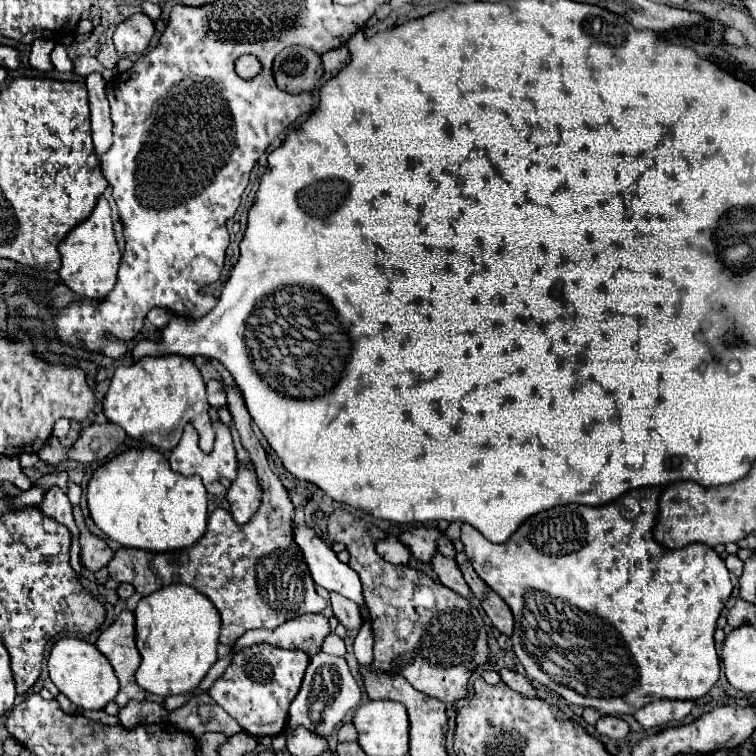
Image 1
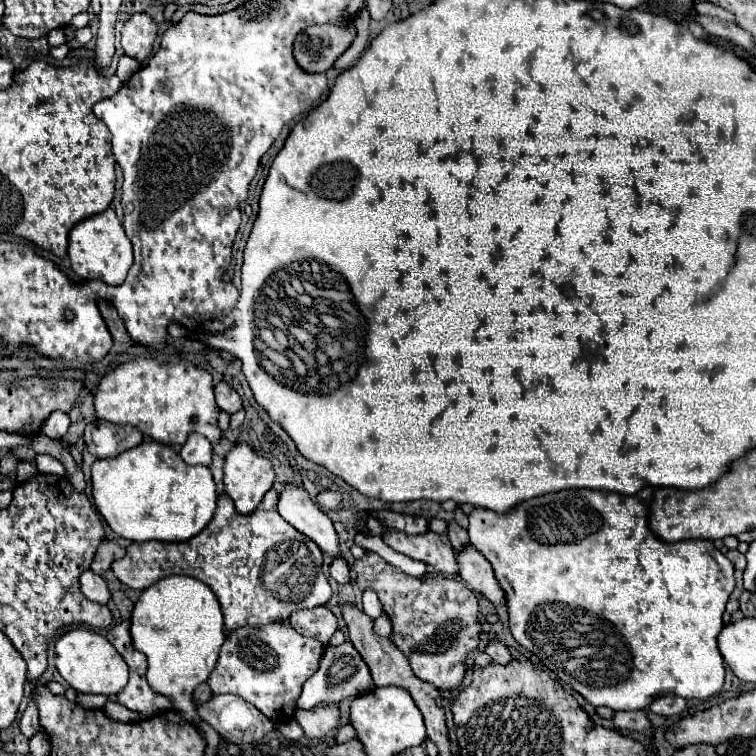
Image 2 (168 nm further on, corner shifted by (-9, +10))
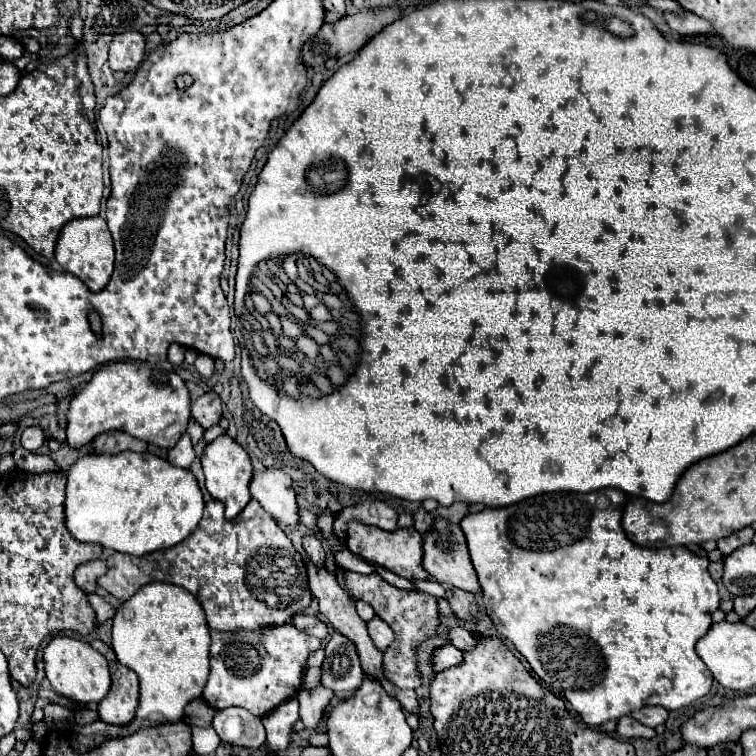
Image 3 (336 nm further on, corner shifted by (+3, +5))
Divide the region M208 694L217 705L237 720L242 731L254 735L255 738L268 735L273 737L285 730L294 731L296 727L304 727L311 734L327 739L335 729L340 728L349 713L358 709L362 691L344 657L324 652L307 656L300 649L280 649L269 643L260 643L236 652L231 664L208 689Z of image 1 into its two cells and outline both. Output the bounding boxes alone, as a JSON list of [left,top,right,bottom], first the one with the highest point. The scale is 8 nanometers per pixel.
[[208,643,310,738],[286,653,362,739]]

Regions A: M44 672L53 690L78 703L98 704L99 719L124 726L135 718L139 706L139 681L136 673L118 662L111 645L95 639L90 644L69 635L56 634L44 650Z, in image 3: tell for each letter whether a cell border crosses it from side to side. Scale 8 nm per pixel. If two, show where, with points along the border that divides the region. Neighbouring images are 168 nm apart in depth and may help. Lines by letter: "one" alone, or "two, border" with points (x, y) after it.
A: two, border (91, 643), (107, 661), (110, 674), (109, 689), (98, 702)

